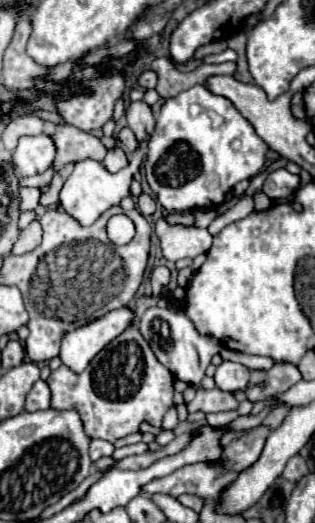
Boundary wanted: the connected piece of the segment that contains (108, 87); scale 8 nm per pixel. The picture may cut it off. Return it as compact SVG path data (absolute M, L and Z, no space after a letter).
M80 66L72 72L72 84L74 86L88 86L92 90L92 96L70 96L68 100L60 100L58 102L58 112L60 116L84 130L84 132L90 132L90 130L98 130L102 128L110 118L112 118L112 110L114 110L114 104L116 100L122 96L124 92L124 76L118 74L118 72L106 72L106 74L100 74L96 68L92 66Z

